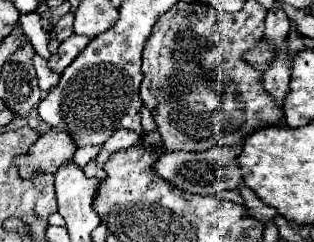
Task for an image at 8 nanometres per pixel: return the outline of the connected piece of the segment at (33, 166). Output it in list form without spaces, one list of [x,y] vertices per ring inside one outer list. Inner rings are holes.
[[[50,128],[32,146],[32,152],[28,156],[16,158],[16,166],[20,168],[22,178],[32,178],[36,172],[54,174],[60,164],[72,160],[74,152],[76,144],[72,144],[72,136],[60,128]]]

